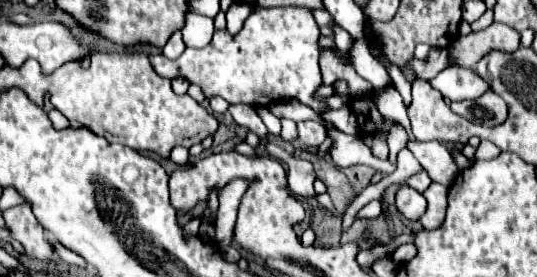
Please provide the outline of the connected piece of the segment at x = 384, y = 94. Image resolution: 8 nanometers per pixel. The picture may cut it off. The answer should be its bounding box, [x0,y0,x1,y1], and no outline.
[374,87,416,140]

